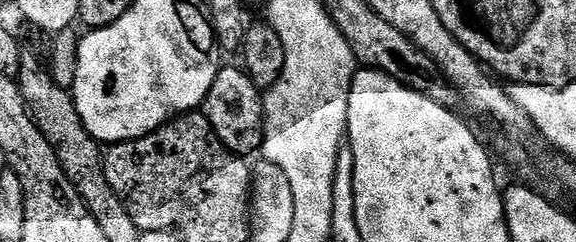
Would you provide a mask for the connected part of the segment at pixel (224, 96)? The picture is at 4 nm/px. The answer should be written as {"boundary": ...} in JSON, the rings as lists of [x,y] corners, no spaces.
{"boundary":[[[220,66],[217,77],[209,89],[206,99],[203,100],[202,114],[206,115],[209,125],[215,136],[227,146],[235,155],[251,157],[263,146],[263,95],[255,87],[247,72],[239,67]]]}

